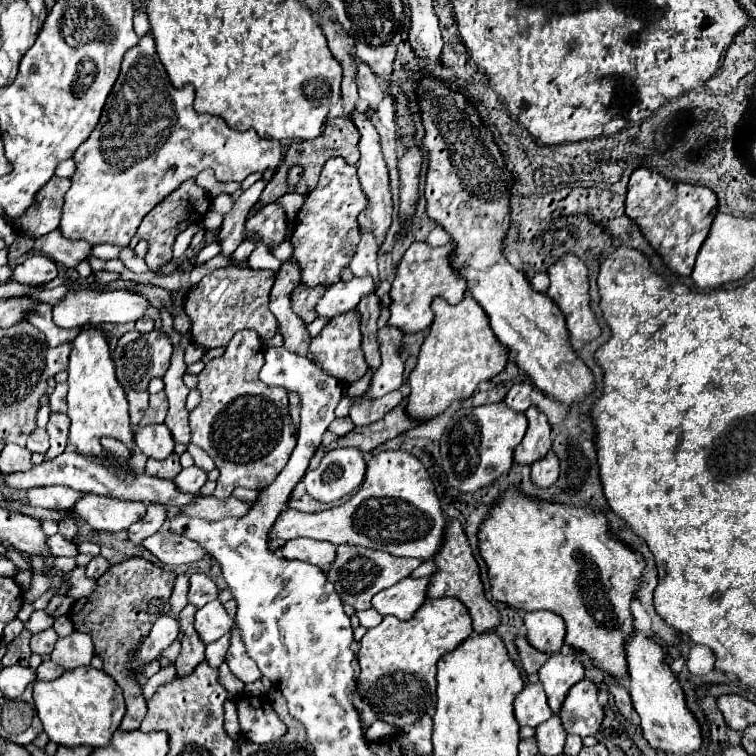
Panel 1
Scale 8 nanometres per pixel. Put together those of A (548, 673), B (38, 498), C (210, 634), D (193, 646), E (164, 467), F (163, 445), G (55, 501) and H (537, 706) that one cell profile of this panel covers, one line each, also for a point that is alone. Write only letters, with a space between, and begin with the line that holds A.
A
B G
C
D
E
F
H

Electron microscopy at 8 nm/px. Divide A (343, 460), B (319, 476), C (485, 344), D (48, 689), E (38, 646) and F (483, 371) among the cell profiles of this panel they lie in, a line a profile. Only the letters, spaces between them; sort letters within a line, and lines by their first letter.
A B
C F
D
E

